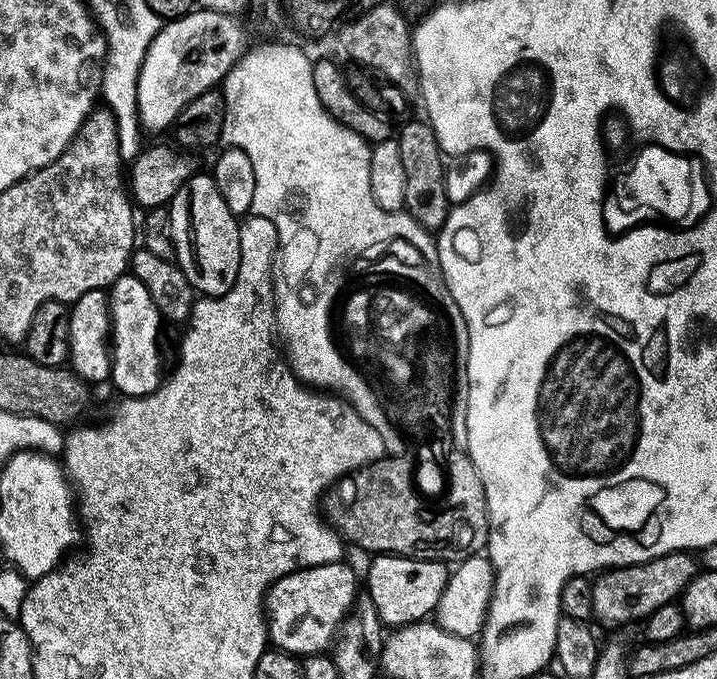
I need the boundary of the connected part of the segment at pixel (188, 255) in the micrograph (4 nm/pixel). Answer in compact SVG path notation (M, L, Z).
M212 174L190 177L170 203L172 241L176 247L175 263L190 278L201 297L225 296L238 282L242 262L241 221L226 206Z

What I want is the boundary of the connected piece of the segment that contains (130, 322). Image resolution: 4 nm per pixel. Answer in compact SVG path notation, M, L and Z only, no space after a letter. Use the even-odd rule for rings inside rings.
M125 274L110 289L112 301L112 378L115 391L124 398L143 398L152 396L159 390L165 379L164 360L160 357L160 327L166 324L160 315L154 298L138 282L138 278Z

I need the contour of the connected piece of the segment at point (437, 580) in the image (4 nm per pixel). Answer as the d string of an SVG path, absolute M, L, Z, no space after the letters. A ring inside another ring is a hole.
M377 555L368 568L367 599L374 602L380 623L388 630L399 630L409 624L427 621L440 607L440 599L448 585L450 568L438 560L411 560L405 556Z

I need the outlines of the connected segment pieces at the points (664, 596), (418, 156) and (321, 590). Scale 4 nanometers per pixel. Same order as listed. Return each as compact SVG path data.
M675 552L648 564L605 571L593 583L595 619L600 619L604 624L628 624L631 620L643 621L652 617L662 606L677 603L686 589L696 581L698 569L692 560L695 559L687 552Z
M423 119L420 120L414 121L413 124L405 123L403 125L405 128L401 132L399 129L397 137L404 171L406 172L405 211L418 221L423 228L431 232L438 232L443 228L450 211L446 182L444 180L444 162L442 160L444 159L444 153L440 149L440 144L437 142L431 124Z
M341 562L317 568L302 568L282 578L272 587L272 591L266 597L266 619L271 643L279 651L289 652L297 658L307 658L323 656L335 645L336 637L340 635L340 628L351 614L352 609L356 607L358 597L362 592L362 584L361 581L360 584L356 581L355 570L347 568L346 565L347 563Z

